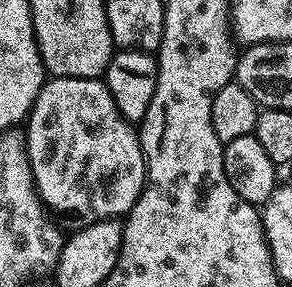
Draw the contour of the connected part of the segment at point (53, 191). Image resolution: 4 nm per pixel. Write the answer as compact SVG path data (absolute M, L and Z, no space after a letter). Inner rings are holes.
M48 78L35 99L35 105L25 123L26 127L25 150L29 175L33 180L34 194L44 208L52 207L61 218L68 219L75 229L126 216L135 204L131 199L131 189L145 186L139 175L144 155L136 128L123 118L102 78Z

